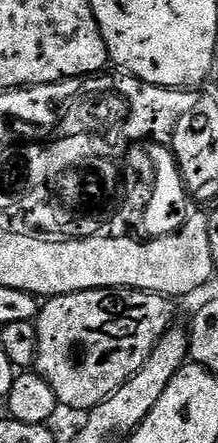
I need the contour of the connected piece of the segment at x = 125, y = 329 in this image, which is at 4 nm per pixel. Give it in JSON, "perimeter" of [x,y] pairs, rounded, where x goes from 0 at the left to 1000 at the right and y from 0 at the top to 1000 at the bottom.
{"perimeter":[[[505,650],[491,655],[367,655],[339,664],[248,664],[220,675],[225,682],[183,693],[179,707],[161,720],[170,740],[170,822],[165,842],[188,847],[197,858],[216,858],[216,867],[234,867],[234,885],[252,885],[266,910],[284,919],[321,916],[335,926],[376,926],[404,930],[436,923],[472,903],[505,898],[550,871],[578,871],[606,853],[638,840],[638,831],[665,826],[665,817],[693,804],[702,788],[729,777],[729,767],[752,758],[761,745],[798,734],[794,727],[794,691],[761,666],[748,664],[674,664],[656,655],[596,655],[587,650]]]}

